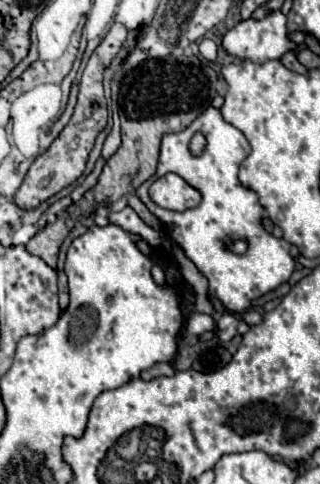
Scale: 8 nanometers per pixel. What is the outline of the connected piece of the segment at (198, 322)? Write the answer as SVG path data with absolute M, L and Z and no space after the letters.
M191 312L189 318L185 320L185 332L187 334L193 334L193 336L201 336L203 332L207 330L213 330L215 328L215 322L211 316L207 314L199 314L199 312Z

